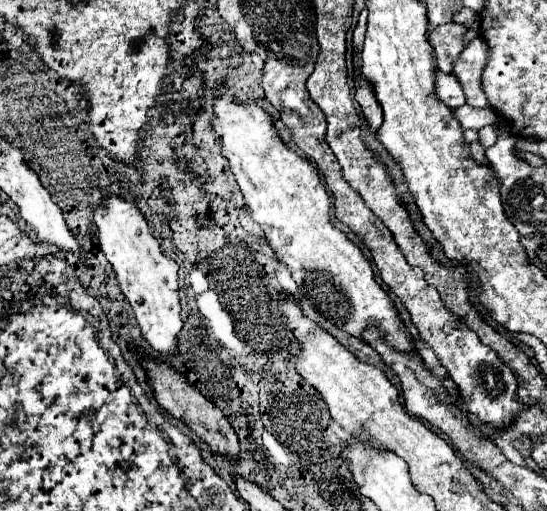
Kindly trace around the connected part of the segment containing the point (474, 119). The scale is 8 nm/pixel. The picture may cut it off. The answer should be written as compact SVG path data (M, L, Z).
M464 104L464 106L456 108L454 114L456 114L456 118L460 120L462 130L468 130L468 128L480 130L480 128L484 128L484 126L488 126L488 124L494 124L494 122L498 120L498 113L496 114L496 110L490 108L490 106L474 108L474 106Z

